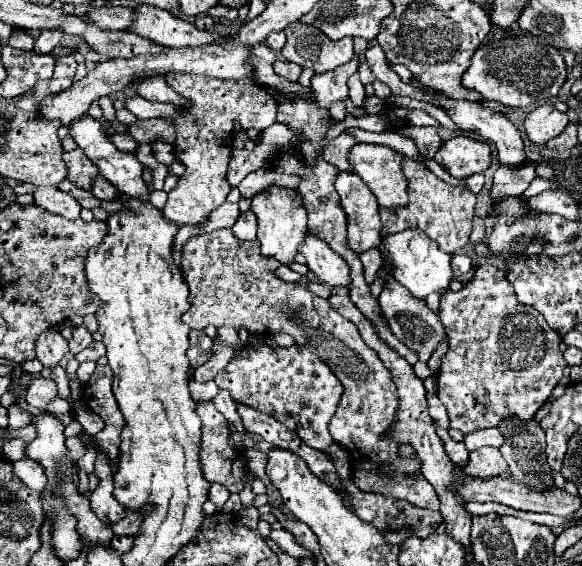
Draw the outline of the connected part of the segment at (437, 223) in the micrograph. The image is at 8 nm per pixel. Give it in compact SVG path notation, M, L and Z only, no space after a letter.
M407 157L403 161L401 169L405 173L405 179L409 181L409 185L407 185L409 205L405 205L401 209L379 207L379 217L381 217L381 223L383 223L381 237L393 235L393 233L399 233L399 231L405 231L405 229L421 229L433 241L439 243L441 251L455 255L469 241L471 217L473 217L473 211L475 211L475 193L471 193L467 187L447 185L433 171L429 171L423 163L411 161Z

